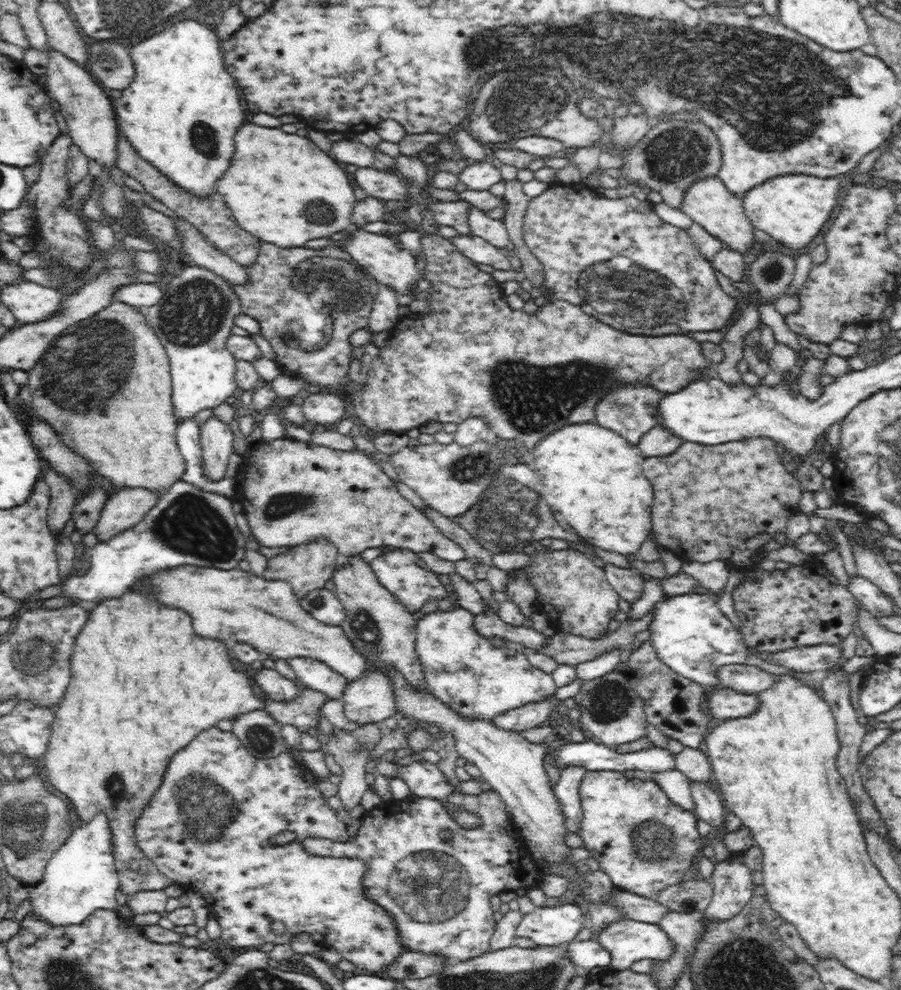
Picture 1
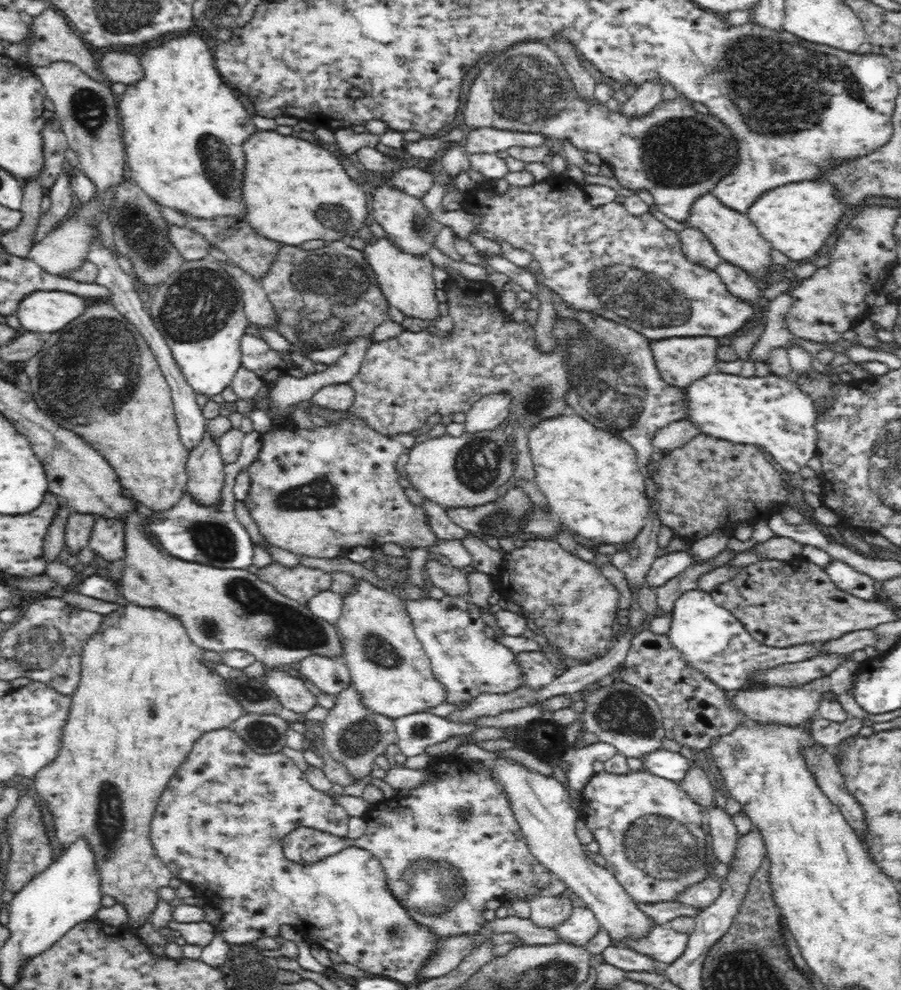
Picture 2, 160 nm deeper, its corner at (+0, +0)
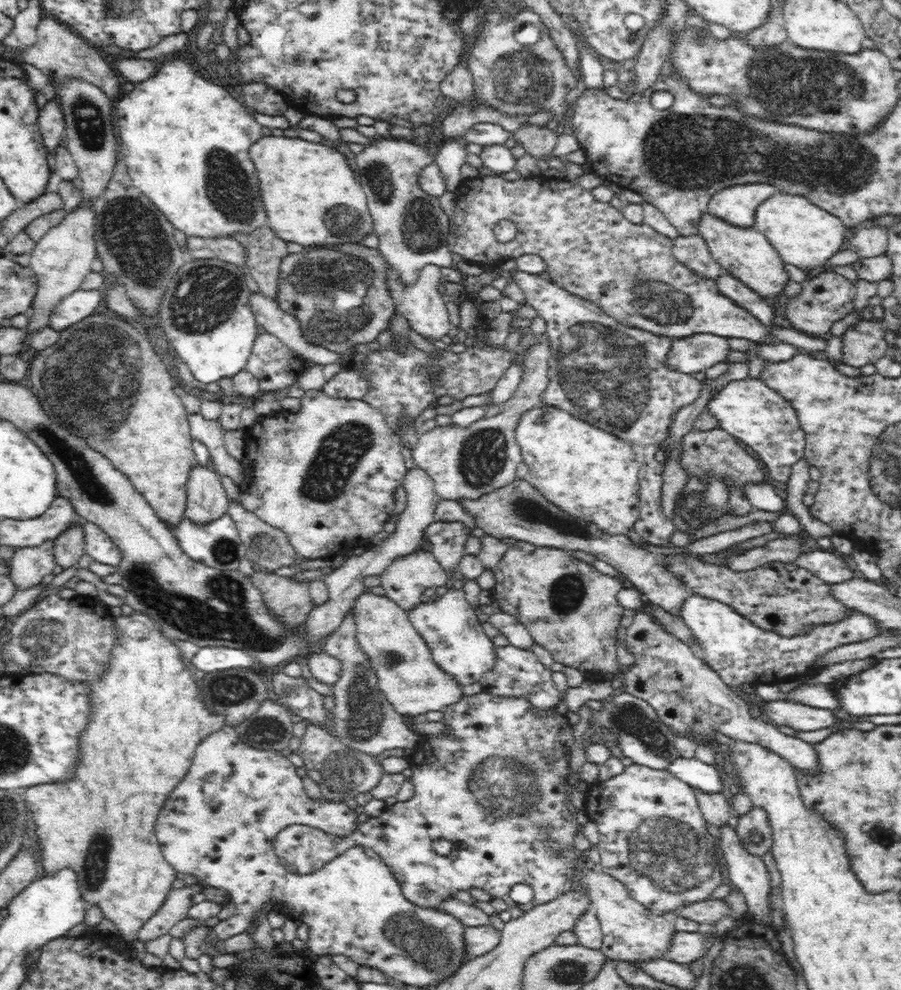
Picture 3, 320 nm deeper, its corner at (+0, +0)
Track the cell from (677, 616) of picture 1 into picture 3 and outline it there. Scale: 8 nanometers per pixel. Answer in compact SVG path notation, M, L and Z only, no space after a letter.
M694 594L683 603L681 617L694 633L699 644L698 654L704 662L736 690L744 682L757 686L804 680L820 671L818 662L822 662L830 650L871 639L882 630L874 617L854 608L844 620L817 625L800 636L784 637L770 630L759 629L725 603Z

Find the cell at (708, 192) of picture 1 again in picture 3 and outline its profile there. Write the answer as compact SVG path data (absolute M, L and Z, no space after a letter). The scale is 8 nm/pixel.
M708 210L699 219L699 234L707 242L714 260L746 287L762 298L776 298L784 294L784 287L792 281L784 269L785 262L777 250L768 242L765 234L753 227L737 227L711 215Z

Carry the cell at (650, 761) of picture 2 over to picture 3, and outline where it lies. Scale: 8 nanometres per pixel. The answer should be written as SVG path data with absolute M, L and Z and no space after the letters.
M678 757L667 768L680 780L706 794L720 794L722 792L722 778L714 765L708 765L694 758Z

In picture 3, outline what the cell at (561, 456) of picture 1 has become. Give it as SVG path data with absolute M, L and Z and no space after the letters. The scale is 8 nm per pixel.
M546 404L521 414L514 434L530 468L528 481L564 512L584 518L610 535L625 535L639 520L640 463L626 441Z

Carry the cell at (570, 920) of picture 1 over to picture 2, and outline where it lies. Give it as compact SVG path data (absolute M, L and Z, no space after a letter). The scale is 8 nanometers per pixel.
M574 907L571 917L554 929L562 942L585 947L598 934L601 926L591 910Z

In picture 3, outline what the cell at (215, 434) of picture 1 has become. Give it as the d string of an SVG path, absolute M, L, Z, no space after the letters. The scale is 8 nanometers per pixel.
M196 465L188 477L185 519L195 524L214 522L222 518L229 506L220 477L209 467Z

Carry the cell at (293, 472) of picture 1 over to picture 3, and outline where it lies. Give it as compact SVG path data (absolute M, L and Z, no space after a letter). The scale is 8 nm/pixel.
M307 390L300 408L282 416L266 416L244 429L246 454L241 503L274 529L288 535L295 553L306 559L322 559L342 544L368 540L383 531L382 524L394 510L394 492L406 474L404 456L386 419L363 400L332 398L322 390Z

